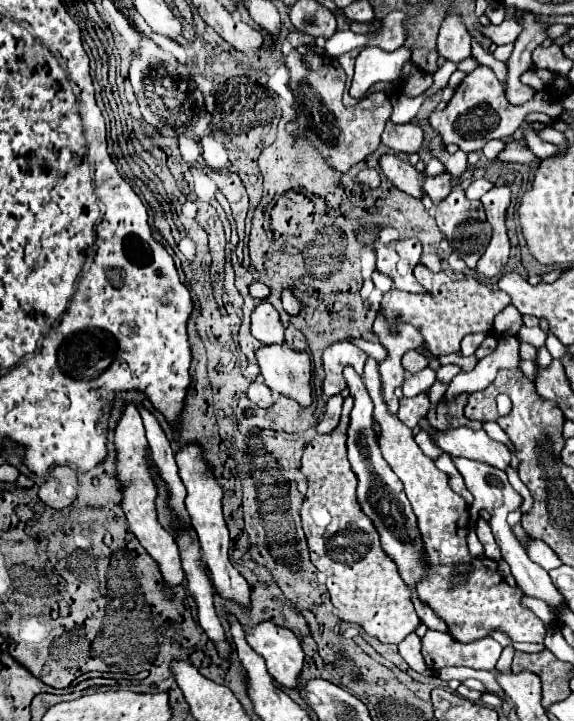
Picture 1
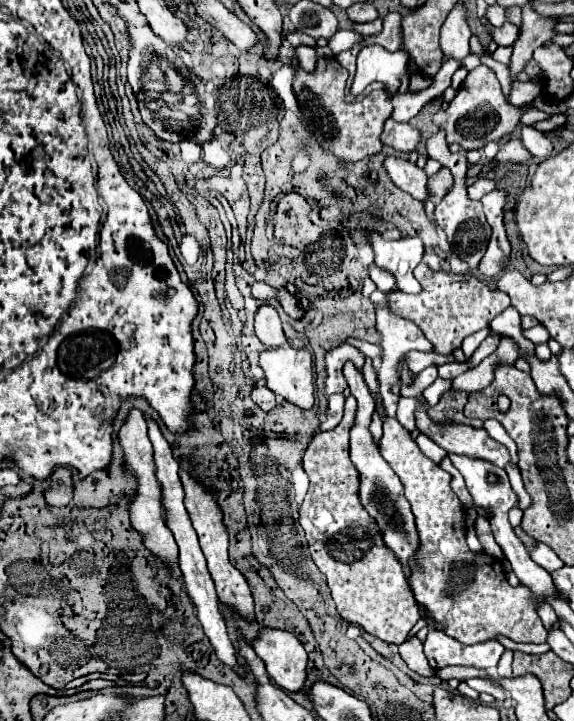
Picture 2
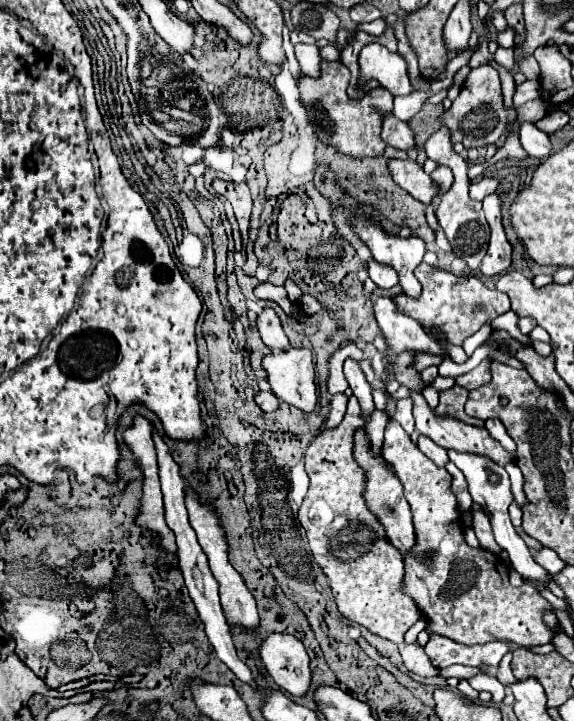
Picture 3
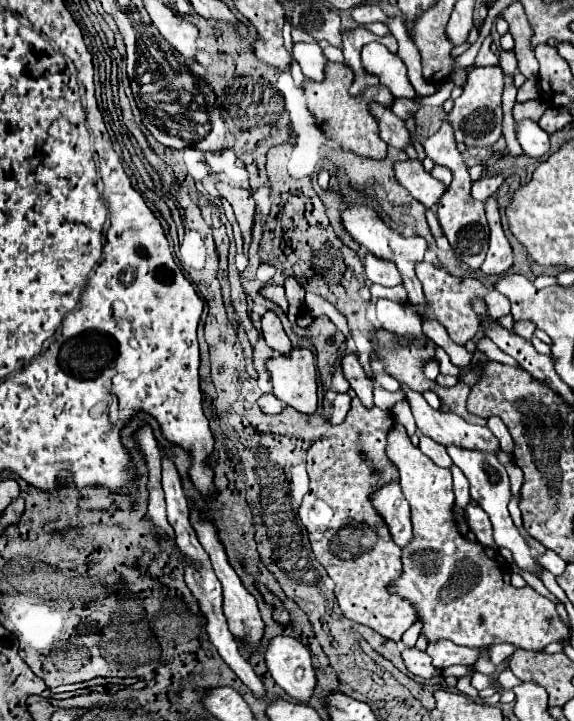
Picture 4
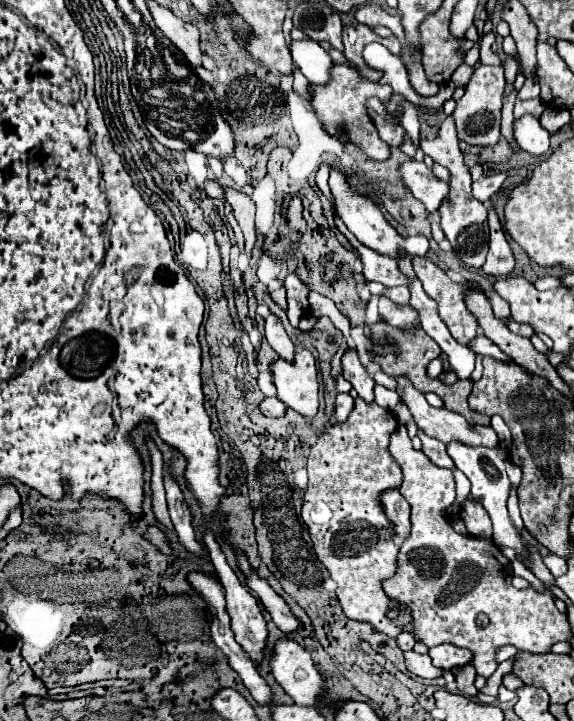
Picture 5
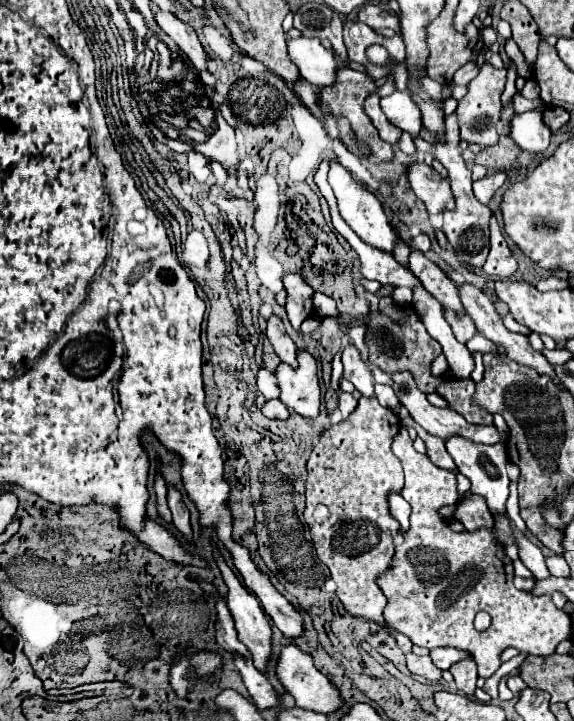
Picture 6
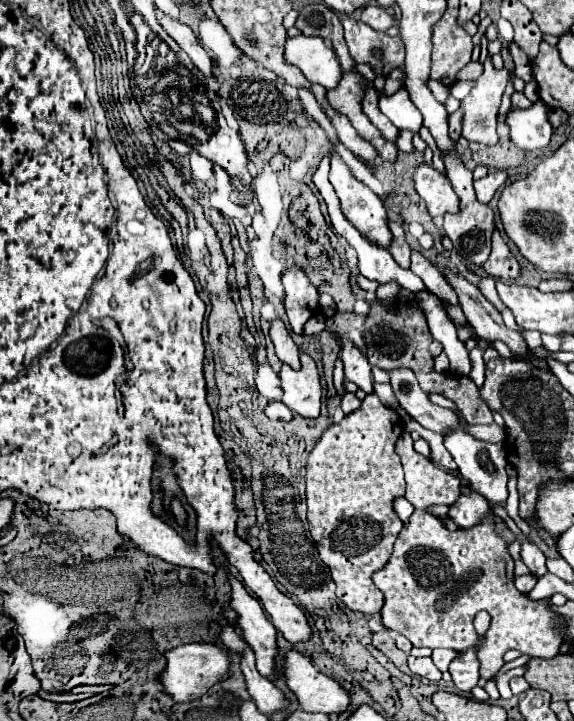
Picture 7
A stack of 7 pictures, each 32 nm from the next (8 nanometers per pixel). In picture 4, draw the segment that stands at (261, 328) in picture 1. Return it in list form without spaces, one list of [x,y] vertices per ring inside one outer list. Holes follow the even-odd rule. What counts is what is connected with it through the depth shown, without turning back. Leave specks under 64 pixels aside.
[[[268,310],[266,316],[262,316],[262,336],[264,336],[266,344],[282,356],[288,356],[294,348],[280,324],[280,318],[272,310]]]

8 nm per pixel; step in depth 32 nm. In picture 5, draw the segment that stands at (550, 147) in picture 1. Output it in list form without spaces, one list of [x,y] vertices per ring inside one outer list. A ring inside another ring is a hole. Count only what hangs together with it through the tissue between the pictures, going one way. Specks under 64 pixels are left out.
[[[524,114],[522,118],[514,120],[514,140],[522,150],[534,156],[544,154],[550,148],[550,132],[534,114]]]

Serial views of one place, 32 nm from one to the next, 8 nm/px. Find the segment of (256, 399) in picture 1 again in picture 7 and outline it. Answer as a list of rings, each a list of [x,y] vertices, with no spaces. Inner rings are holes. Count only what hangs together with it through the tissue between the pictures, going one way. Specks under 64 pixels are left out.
[[[270,402],[266,408],[266,416],[270,420],[282,420],[282,422],[290,422],[294,418],[294,412],[288,410],[288,406],[284,406],[282,402]]]

